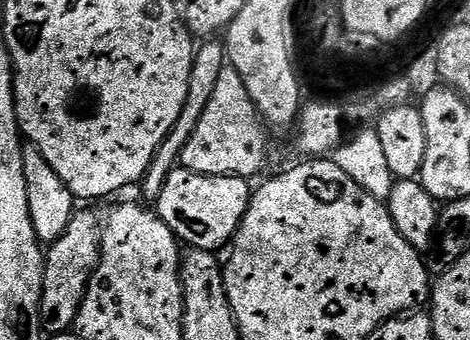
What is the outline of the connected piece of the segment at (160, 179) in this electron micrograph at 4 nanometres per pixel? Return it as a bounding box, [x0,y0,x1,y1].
[139,39,226,202]

